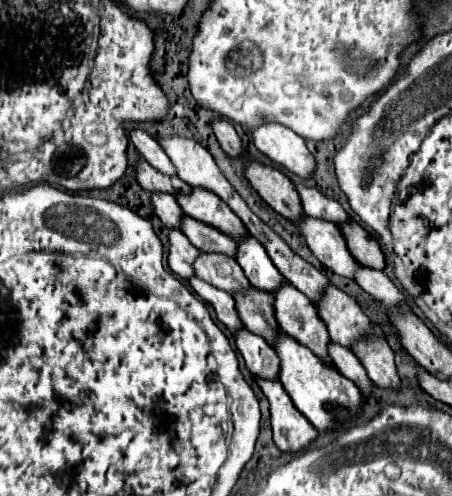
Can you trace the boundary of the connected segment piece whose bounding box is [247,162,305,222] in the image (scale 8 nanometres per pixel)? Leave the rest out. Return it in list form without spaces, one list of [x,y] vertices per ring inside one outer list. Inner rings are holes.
[[[251,162],[247,168],[247,180],[259,192],[259,196],[283,218],[293,222],[297,216],[305,214],[295,184],[277,168]]]

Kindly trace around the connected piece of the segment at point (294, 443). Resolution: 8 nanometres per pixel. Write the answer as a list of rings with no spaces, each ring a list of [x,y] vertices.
[[[257,380],[259,388],[267,396],[271,404],[271,426],[273,426],[273,440],[281,452],[301,452],[307,448],[307,442],[317,438],[317,430],[301,412],[297,412],[295,404],[289,400],[281,382],[271,380]]]

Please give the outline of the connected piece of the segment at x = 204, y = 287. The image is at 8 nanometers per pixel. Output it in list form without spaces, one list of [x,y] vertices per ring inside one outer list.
[[[193,276],[189,280],[189,284],[203,302],[207,302],[207,304],[211,304],[215,308],[217,320],[223,322],[231,332],[237,332],[237,328],[243,328],[243,322],[241,322],[241,318],[239,318],[239,314],[235,310],[235,300],[233,300],[231,294],[227,294],[227,292],[199,280],[197,276]]]

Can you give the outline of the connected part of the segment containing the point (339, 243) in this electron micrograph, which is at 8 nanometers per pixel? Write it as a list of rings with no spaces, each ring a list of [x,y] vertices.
[[[303,216],[297,222],[297,228],[303,232],[311,252],[325,268],[353,280],[353,268],[357,268],[357,260],[351,256],[345,236],[335,224]]]

